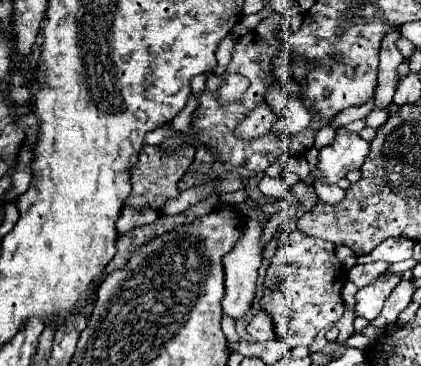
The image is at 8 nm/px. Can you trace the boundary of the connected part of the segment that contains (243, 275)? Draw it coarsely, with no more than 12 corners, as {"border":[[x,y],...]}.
{"border":[[247,218],[245,238],[223,258],[225,316],[253,306],[261,266],[261,222]]}

